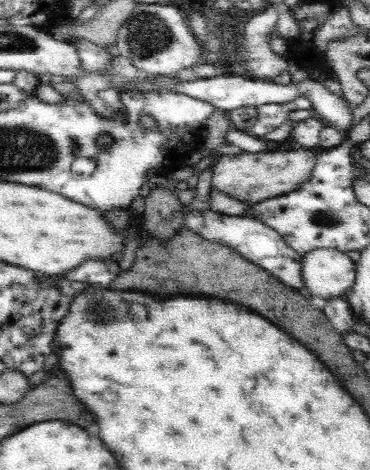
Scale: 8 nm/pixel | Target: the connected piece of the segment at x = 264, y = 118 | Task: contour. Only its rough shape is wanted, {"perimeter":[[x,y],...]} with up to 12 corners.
{"perimeter":[[305,97],[291,103],[256,108],[258,116],[246,132],[265,139],[279,129],[291,111],[310,109]]}

